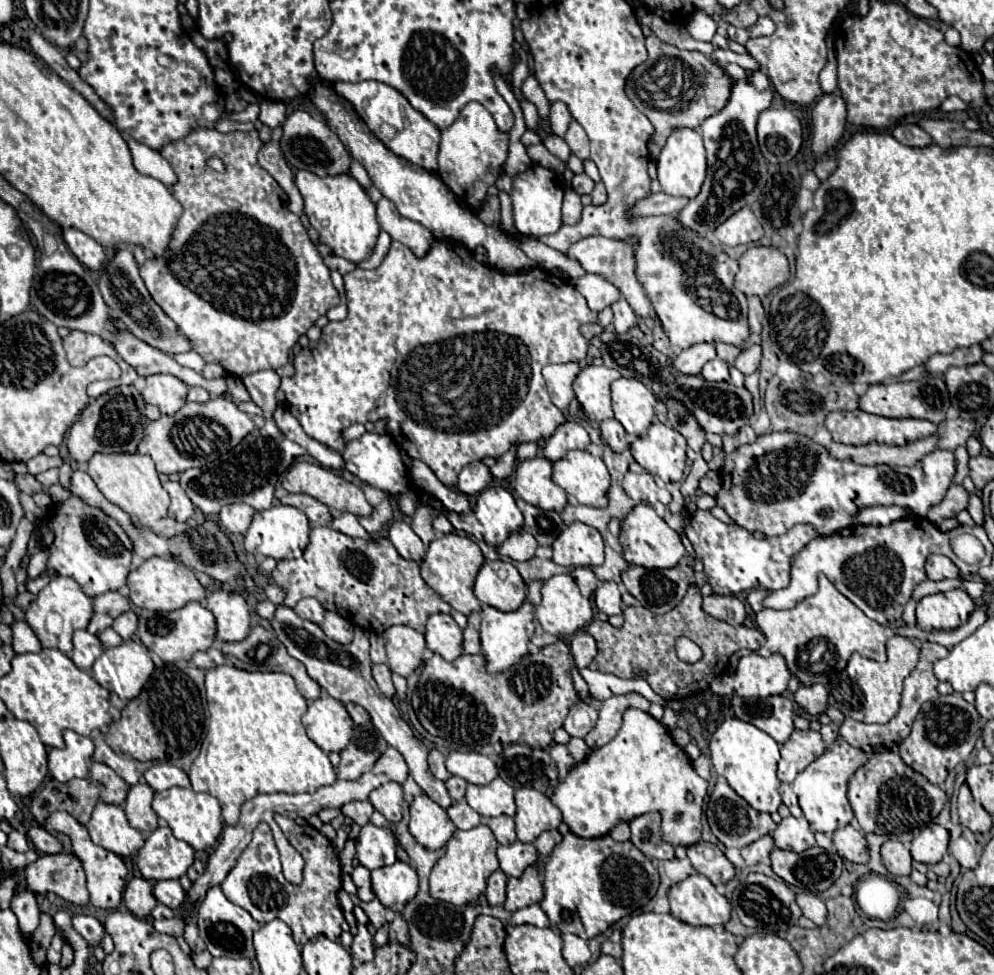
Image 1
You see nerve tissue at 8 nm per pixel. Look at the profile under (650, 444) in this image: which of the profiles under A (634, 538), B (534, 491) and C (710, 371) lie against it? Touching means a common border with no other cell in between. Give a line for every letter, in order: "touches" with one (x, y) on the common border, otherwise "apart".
A: apart
B: apart
C: apart

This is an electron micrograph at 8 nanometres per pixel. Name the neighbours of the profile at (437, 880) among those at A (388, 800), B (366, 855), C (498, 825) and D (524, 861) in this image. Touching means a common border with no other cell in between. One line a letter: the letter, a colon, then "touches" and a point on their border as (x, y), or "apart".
A: apart
B: apart
C: touches (492, 832)
D: touches (496, 856)

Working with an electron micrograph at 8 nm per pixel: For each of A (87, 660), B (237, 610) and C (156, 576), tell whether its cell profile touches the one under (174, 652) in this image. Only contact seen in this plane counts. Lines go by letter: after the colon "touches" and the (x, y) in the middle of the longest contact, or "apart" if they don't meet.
A: apart
B: touches (214, 619)
C: touches (169, 610)

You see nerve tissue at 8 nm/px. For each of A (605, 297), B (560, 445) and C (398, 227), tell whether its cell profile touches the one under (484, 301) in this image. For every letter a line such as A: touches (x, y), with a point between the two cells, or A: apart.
A: touches (583, 296)
B: touches (554, 432)
C: touches (411, 250)

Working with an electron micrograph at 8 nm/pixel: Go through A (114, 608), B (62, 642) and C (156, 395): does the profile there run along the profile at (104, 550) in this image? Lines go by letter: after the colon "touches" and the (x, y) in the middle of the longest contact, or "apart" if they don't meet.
A: touches (106, 592)
B: touches (77, 584)
C: apart

